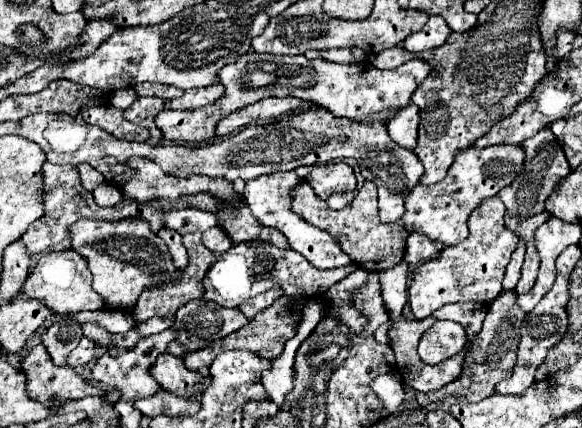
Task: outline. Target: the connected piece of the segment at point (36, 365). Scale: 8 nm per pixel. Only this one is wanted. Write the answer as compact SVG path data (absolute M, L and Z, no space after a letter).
M35 346L25 360L21 362L21 370L29 380L29 396L43 404L49 404L49 398L69 400L69 398L85 398L85 396L103 396L103 388L97 384L89 384L83 376L79 376L73 368L57 368L43 346Z

